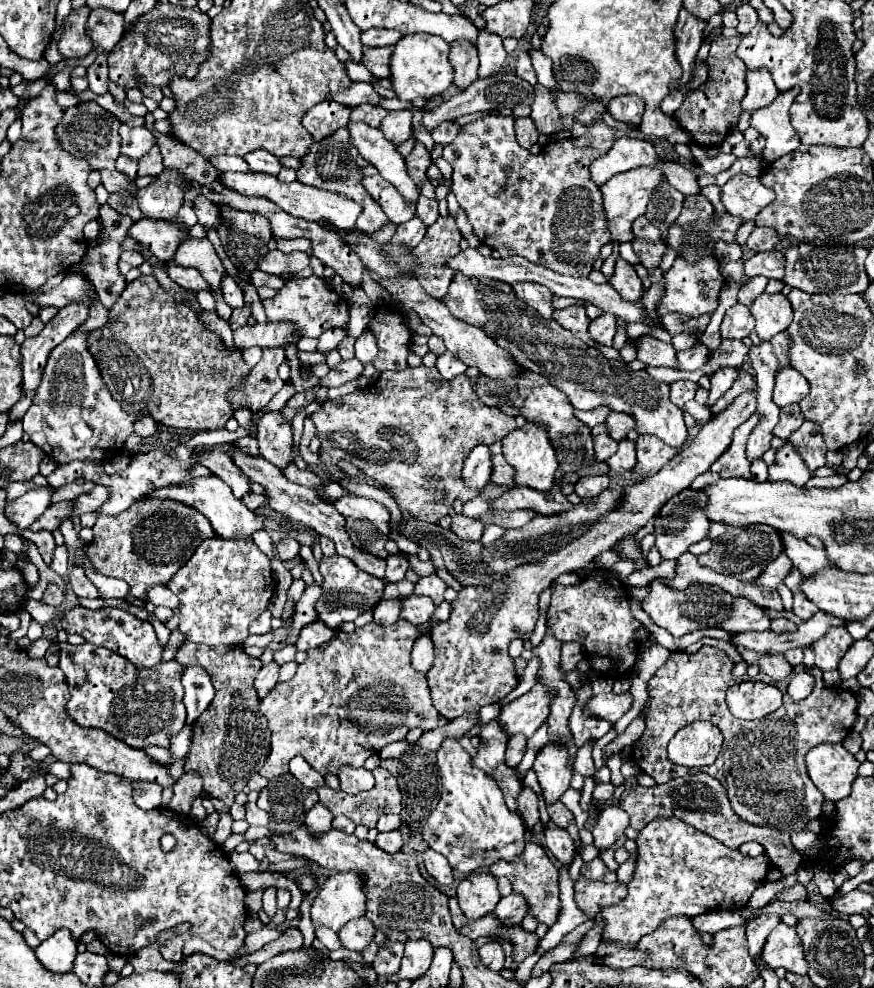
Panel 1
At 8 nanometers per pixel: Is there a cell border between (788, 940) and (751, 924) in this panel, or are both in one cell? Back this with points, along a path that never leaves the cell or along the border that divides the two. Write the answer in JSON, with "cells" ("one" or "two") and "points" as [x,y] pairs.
{"cells":"two","points":[[761,955],[762,950],[764,949],[764,944],[767,942],[768,936],[771,934],[771,931],[781,922]]}

